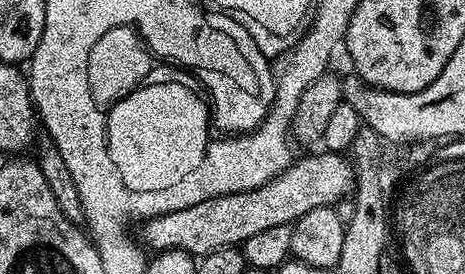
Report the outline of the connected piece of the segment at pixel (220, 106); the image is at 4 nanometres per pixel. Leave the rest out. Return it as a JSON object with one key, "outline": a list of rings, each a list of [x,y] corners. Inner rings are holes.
{"outline":[[[244,34],[244,44],[248,44],[248,50],[252,52],[254,60],[258,62],[258,82],[252,90],[234,90],[234,88],[240,88],[240,84],[238,84],[236,78],[230,76],[228,70],[216,68],[216,66],[208,68],[206,64],[202,64],[202,70],[206,70],[206,72],[202,72],[202,76],[206,78],[208,86],[212,88],[212,90],[198,90],[200,92],[200,106],[204,110],[204,142],[208,146],[215,145],[217,140],[220,139],[220,133],[241,134],[256,130],[256,126],[260,126],[260,122],[264,122],[268,110],[274,105],[276,72],[270,69],[271,57],[257,38],[252,38],[252,44],[250,44],[250,40],[246,40],[246,34]],[[212,116],[215,121],[218,119],[219,132],[216,130],[216,124]]]}

